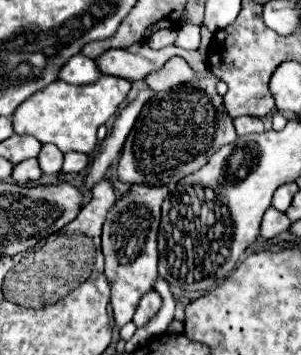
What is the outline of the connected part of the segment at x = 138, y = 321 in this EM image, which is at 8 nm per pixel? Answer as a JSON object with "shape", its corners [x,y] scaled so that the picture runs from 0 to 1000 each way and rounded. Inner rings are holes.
{"shape":[[[495,820],[468,837],[462,859],[455,859],[455,876],[449,876],[449,893],[442,893],[442,910],[455,921],[475,921],[535,865],[535,831],[522,820]]]}

